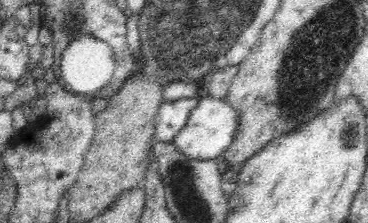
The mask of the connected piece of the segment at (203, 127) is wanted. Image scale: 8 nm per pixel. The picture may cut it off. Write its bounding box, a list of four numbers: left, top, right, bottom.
[173,93,238,159]

